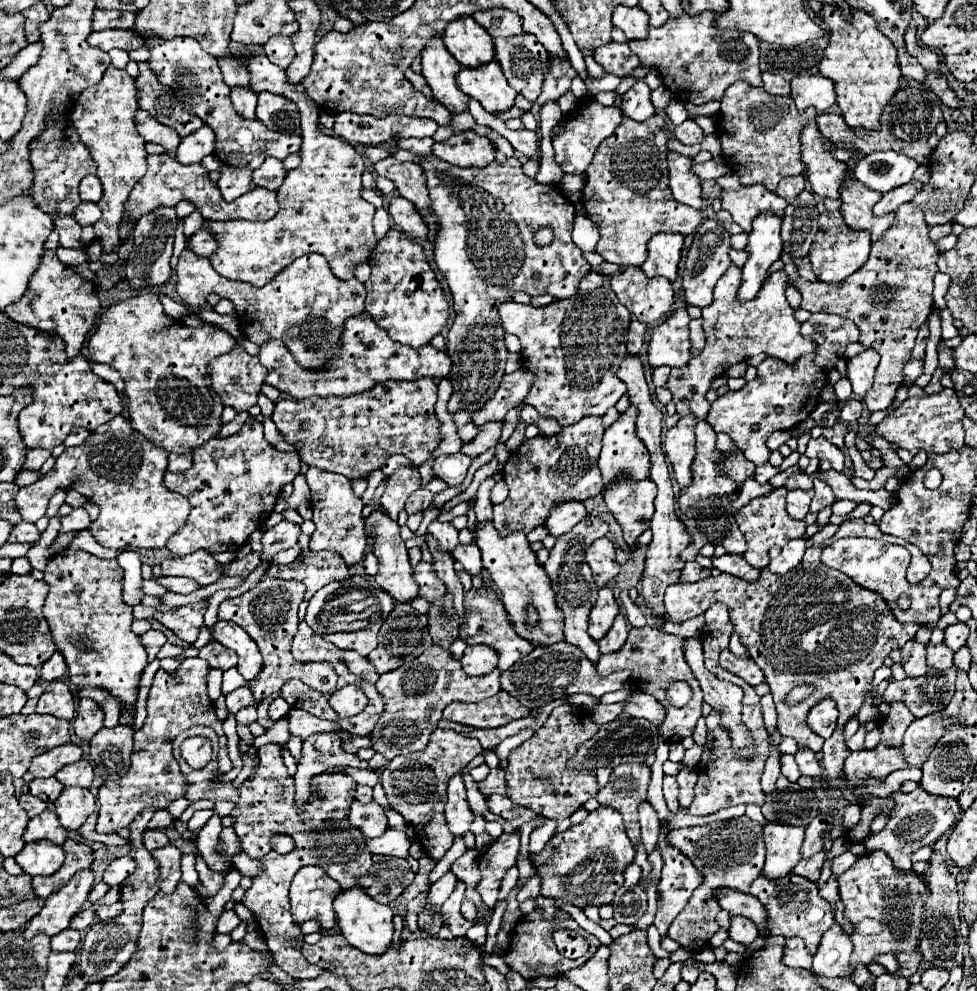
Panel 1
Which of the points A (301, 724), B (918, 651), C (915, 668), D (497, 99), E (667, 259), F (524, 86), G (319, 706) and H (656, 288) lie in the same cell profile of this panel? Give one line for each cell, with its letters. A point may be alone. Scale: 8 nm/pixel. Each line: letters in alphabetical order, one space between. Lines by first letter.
A
B C
D
E
F
G
H

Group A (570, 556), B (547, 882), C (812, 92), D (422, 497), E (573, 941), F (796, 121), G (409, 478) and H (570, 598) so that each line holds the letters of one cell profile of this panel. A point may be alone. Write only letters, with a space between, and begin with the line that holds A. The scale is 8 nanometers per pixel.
A H
B
C
D
E
F
G

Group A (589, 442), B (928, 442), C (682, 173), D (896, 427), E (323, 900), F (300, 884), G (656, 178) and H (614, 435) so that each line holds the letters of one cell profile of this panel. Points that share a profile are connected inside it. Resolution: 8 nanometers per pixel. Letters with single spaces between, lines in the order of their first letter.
A
B D
C
E F
G
H

